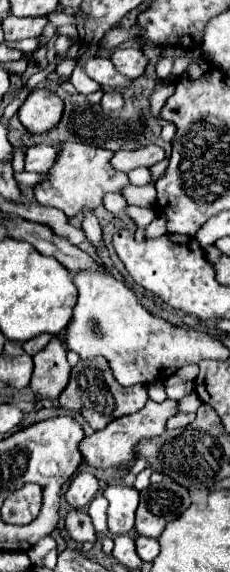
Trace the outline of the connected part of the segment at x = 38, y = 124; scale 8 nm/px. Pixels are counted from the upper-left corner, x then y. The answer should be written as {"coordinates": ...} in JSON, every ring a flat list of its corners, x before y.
{"coordinates":[[46,88,32,90,18,110,18,118,24,124,24,128,36,136,56,128,56,124,62,120,62,114,64,114,62,98]]}

